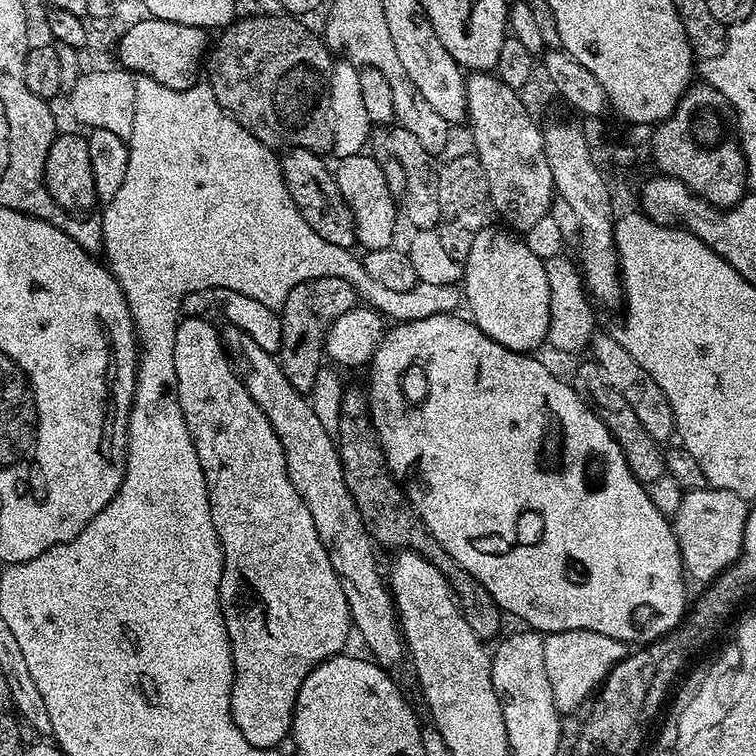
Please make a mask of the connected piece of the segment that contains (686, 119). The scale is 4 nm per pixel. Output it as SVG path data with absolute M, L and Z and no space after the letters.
M696 82L672 113L655 125L652 156L661 173L673 176L716 208L733 208L749 191L748 167L740 149L736 118L728 100L709 84Z

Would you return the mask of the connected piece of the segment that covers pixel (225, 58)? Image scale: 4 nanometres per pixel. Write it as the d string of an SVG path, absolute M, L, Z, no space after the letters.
M255 15L227 25L207 57L206 83L218 106L273 150L301 148L331 153L334 130L328 89L332 53L323 39L295 15Z

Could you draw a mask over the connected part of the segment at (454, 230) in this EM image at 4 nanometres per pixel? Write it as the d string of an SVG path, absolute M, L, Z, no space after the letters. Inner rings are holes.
M470 152L448 161L445 165L442 164L439 169L439 221L435 230L450 258L463 262L468 258L474 235L489 225L489 218L493 215L489 183L486 182L486 174L482 170L480 160Z

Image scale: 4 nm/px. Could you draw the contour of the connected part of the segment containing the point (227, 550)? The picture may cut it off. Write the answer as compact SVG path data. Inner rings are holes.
M192 316L181 319L176 326L176 333L174 334L174 374L178 374L178 398L182 406L182 414L186 418L186 426L192 435L194 446L198 450L198 462L202 462L202 474L206 478L206 490L210 498L210 514L214 522L214 530L220 539L220 549L224 552L224 569L222 570L222 582L220 583L220 609L224 615L224 625L228 631L230 638L230 646L232 647L232 661L234 662L234 682L232 683L232 717L234 718L234 726L238 726L238 730L242 734L242 738L246 738L246 742L250 742L250 746L255 748L270 748L275 749L276 744L280 744L289 739L292 731L292 715L294 714L294 706L298 698L298 690L302 686L302 682L306 678L306 674L310 674L310 670L314 670L314 666L318 666L323 660L329 660L332 656L341 655L345 651L344 643L348 640L348 635L353 635L354 625L352 622L352 615L350 614L350 606L348 599L344 593L343 587L340 583L340 576L334 570L334 566L330 562L330 558L326 554L326 550L322 546L322 538L318 538L318 530L314 530L314 518L310 518L310 510L306 510L306 502L302 502L302 498L298 494L298 490L294 490L294 486L288 477L288 467L286 466L286 458L282 450L282 442L278 442L278 434L274 434L274 430L270 426L270 422L266 418L266 414L262 414L262 410L258 406L258 402L254 402L254 398L250 398L250 394L246 390L246 386L242 386L242 382L237 378L235 370L232 368L232 362L228 359L228 354L224 350L224 342L222 339L221 329L215 328L208 320L203 320L200 316Z

